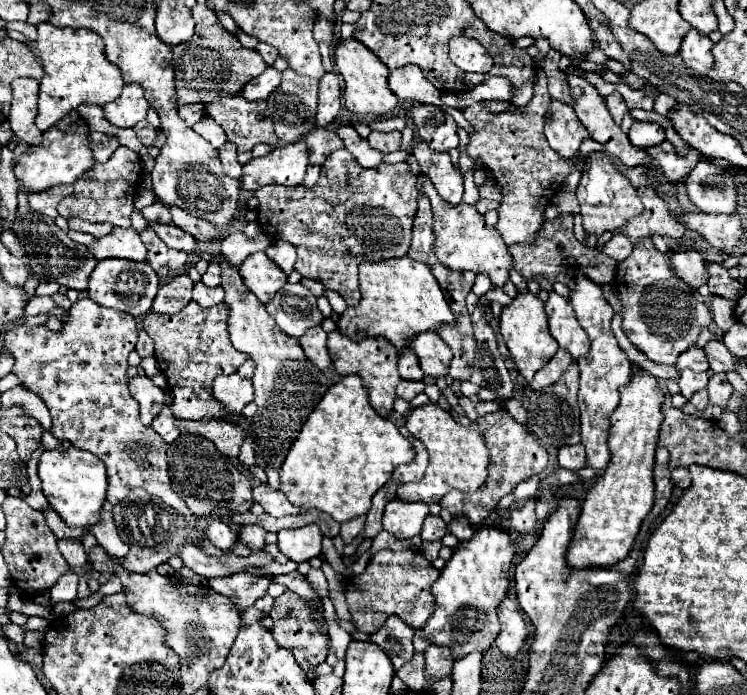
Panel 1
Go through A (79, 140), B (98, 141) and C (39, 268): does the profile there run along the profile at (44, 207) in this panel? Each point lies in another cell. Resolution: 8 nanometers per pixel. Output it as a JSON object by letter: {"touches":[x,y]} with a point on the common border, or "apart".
{"A":{"touches":[50,187]},"B":"apart","C":{"touches":[40,214]}}

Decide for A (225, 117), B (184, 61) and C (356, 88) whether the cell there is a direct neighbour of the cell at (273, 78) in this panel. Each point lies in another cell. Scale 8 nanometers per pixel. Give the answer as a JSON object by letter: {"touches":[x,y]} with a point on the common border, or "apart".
{"A":{"touches":[251,100]},"B":{"touches":[253,78]},"C":"apart"}

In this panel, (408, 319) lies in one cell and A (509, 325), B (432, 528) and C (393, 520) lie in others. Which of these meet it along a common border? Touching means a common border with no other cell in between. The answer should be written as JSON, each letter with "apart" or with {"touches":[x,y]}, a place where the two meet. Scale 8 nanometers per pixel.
{"A":"apart","B":"apart","C":"apart"}

